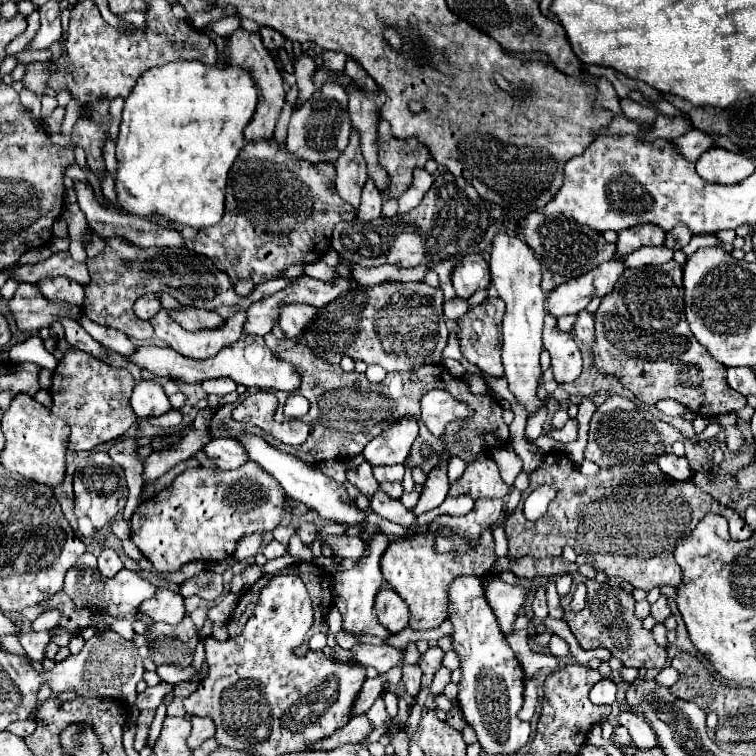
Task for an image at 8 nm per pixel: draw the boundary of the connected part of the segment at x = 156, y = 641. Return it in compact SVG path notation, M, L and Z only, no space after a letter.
M183 617L179 625L153 623L149 627L147 643L153 651L153 663L157 667L163 663L187 667L193 661L193 653L199 643L197 627L191 617Z

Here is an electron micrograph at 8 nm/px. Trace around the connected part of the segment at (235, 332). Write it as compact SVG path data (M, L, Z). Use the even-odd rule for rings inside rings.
M161 309L155 317L149 319L157 339L191 359L207 359L217 355L219 349L233 345L233 341L237 341L243 335L245 321L247 311L237 311L229 319L225 319L225 325L221 325L221 329L187 331L181 325L177 325L165 309Z

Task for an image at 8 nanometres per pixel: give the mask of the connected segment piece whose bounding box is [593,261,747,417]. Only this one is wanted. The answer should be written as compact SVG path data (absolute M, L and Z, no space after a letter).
M667 261L663 265L647 265L647 267L639 267L639 269L625 269L625 273L621 275L621 281L617 283L617 287L613 287L611 293L607 293L603 299L601 299L601 305L595 313L595 345L593 345L593 355L595 355L595 363L599 363L599 369L607 375L615 375L619 377L619 381L641 401L649 403L649 405L655 405L657 401L661 399L675 399L679 403L683 403L687 409L691 409L693 413L697 415L705 415L705 417L717 417L721 413L731 413L731 411L737 411L741 407L747 405L745 397L737 391L733 391L729 385L727 385L727 379L725 379L725 365L721 365L719 361L715 361L707 349L703 345L699 345L699 341L693 337L687 321L685 321L685 309L683 309L683 273L681 273L681 265L675 263L675 261Z

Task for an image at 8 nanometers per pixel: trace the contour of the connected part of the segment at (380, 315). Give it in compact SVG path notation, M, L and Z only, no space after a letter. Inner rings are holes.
M381 283L373 287L357 285L353 289L347 289L341 297L327 303L323 309L319 309L321 317L313 321L313 329L305 333L303 345L309 347L317 359L325 363L339 365L343 355L349 355L353 361L365 361L365 363L379 363L387 373L391 371L409 371L417 365L437 365L441 361L441 351L447 345L449 327L445 323L443 315L443 291L437 287L431 287L427 283Z

